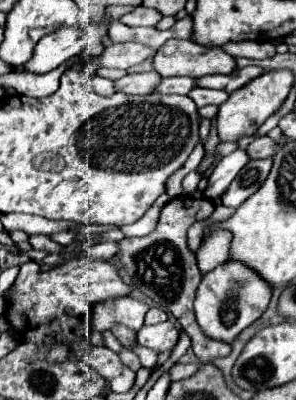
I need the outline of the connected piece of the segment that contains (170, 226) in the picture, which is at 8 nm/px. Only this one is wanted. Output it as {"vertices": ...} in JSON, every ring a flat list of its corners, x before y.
{"vertices":[[176,197,162,209,158,225,150,235,122,239,120,253,118,253,120,263,126,267,128,275,132,277,132,285,176,317,182,331,186,331,192,341,194,355,202,363,212,363,214,357,226,357,230,353,230,345,222,341,212,341,200,331,194,319,194,307,192,307,198,281,202,279,202,275,196,267,196,255,186,247,186,231,194,221,202,221,210,217,212,211,214,211,214,203,210,199]]}

